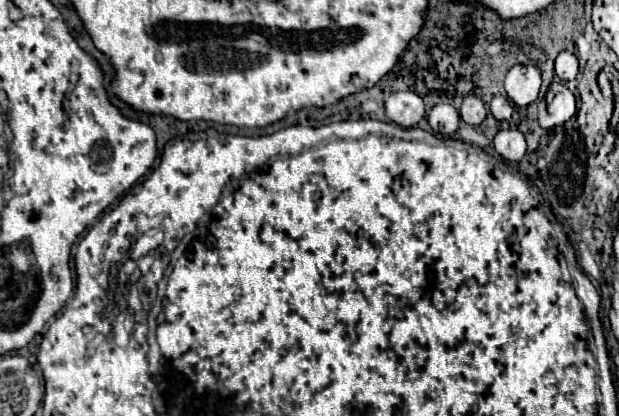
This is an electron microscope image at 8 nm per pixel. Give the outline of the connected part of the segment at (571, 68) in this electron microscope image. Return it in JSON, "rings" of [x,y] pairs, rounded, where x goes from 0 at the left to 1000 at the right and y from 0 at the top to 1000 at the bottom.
{"rings":[[[906,123],[897,142],[897,175],[903,190],[910,195],[926,195],[935,175],[935,156],[932,156],[932,137],[919,123]]]}

